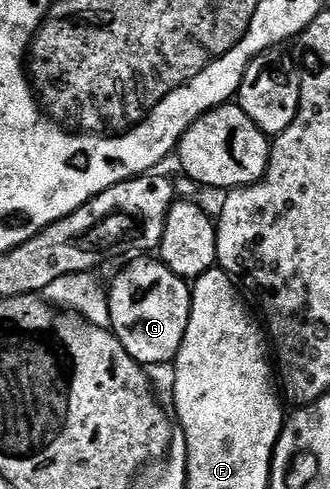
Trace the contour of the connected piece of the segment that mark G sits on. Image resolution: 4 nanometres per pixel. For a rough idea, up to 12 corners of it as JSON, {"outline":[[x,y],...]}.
{"outline":[[139,255],[107,293],[110,330],[144,367],[174,362],[191,285]]}

